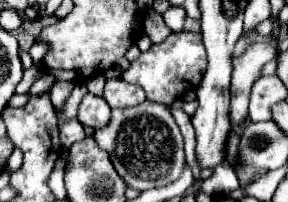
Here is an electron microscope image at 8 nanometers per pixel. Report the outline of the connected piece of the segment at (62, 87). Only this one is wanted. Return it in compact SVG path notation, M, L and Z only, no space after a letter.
M74 81L56 82L50 89L50 99L56 109L61 109L74 88Z

